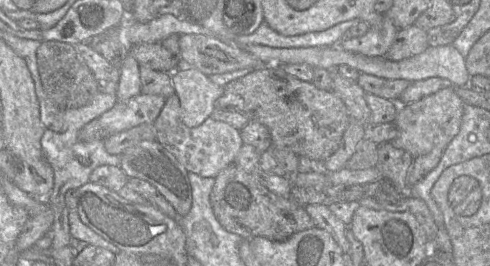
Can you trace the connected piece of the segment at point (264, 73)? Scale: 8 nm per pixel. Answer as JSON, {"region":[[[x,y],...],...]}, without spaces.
{"region":[[[263,65],[263,67],[254,68],[252,72],[231,81],[227,85],[224,86],[223,94],[215,101],[214,106],[215,110],[218,111],[229,111],[229,112],[239,112],[249,118],[249,120],[257,121],[263,125],[265,125],[269,130],[272,137],[272,146],[276,148],[283,148],[293,151],[298,157],[307,157],[313,160],[323,161],[325,162],[329,159],[339,148],[344,132],[352,122],[351,115],[344,104],[344,102],[340,99],[340,97],[334,93],[333,90],[325,91],[322,89],[318,89],[315,87],[312,82],[305,82],[299,80],[287,73],[285,73],[281,67],[281,65]]]}

